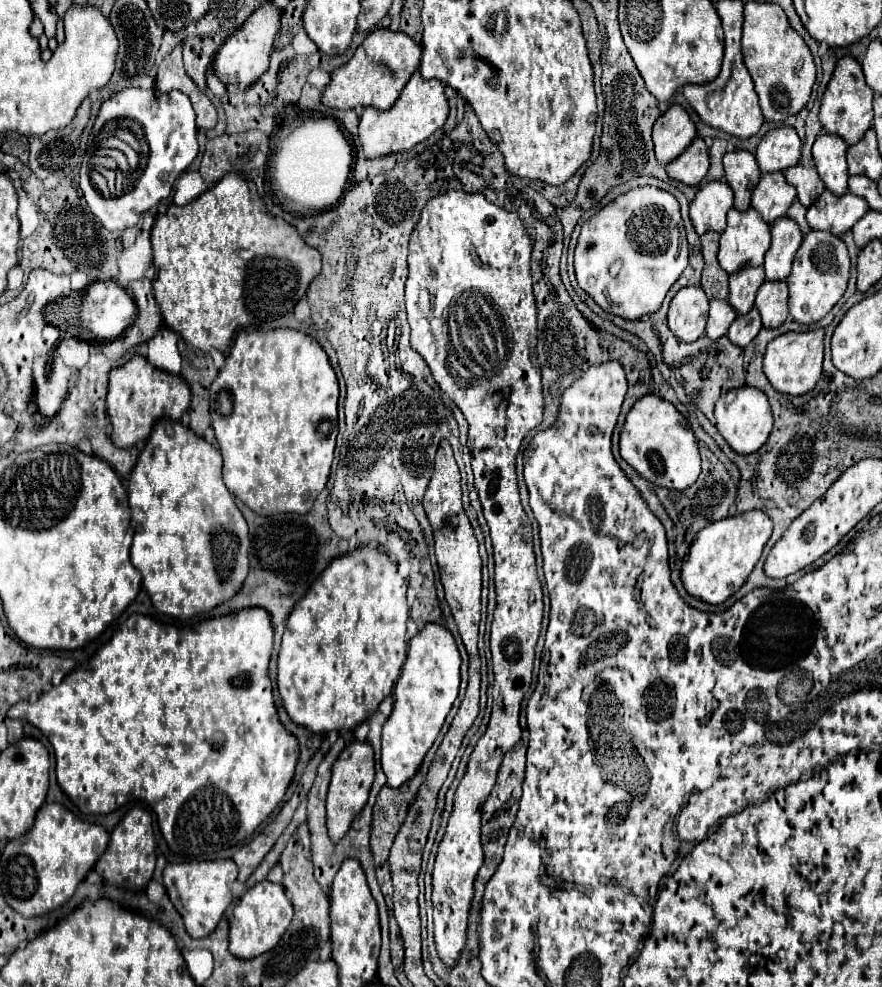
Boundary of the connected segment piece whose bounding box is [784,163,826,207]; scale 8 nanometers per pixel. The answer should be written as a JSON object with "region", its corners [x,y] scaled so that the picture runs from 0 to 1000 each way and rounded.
{"region":[[[905,165],[900,169],[893,169],[889,173],[889,179],[902,189],[905,204],[912,210],[918,210],[918,206],[923,206],[923,202],[927,202],[927,198],[932,198],[932,194],[937,191],[925,169],[912,169],[909,165]]]}

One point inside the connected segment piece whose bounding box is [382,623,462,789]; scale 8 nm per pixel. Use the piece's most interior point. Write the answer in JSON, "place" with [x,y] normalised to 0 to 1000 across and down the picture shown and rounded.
{"place":[488,688]}

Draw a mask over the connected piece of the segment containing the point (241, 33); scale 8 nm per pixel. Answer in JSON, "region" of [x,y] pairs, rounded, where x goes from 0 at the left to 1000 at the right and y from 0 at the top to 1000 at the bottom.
{"region":[[[308,1],[297,3],[286,15],[283,19],[279,19],[279,23],[268,29],[256,44],[245,52],[243,56],[243,64],[240,70],[245,74],[245,78],[252,84],[270,84],[270,86],[286,86],[288,82],[295,80],[295,76],[304,70],[304,62],[306,62],[306,52],[311,48],[311,40],[317,31],[317,11],[308,5]]]}

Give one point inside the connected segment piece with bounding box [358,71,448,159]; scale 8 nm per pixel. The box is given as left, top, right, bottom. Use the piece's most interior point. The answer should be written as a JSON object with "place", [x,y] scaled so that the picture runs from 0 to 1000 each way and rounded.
{"place":[478,109]}

